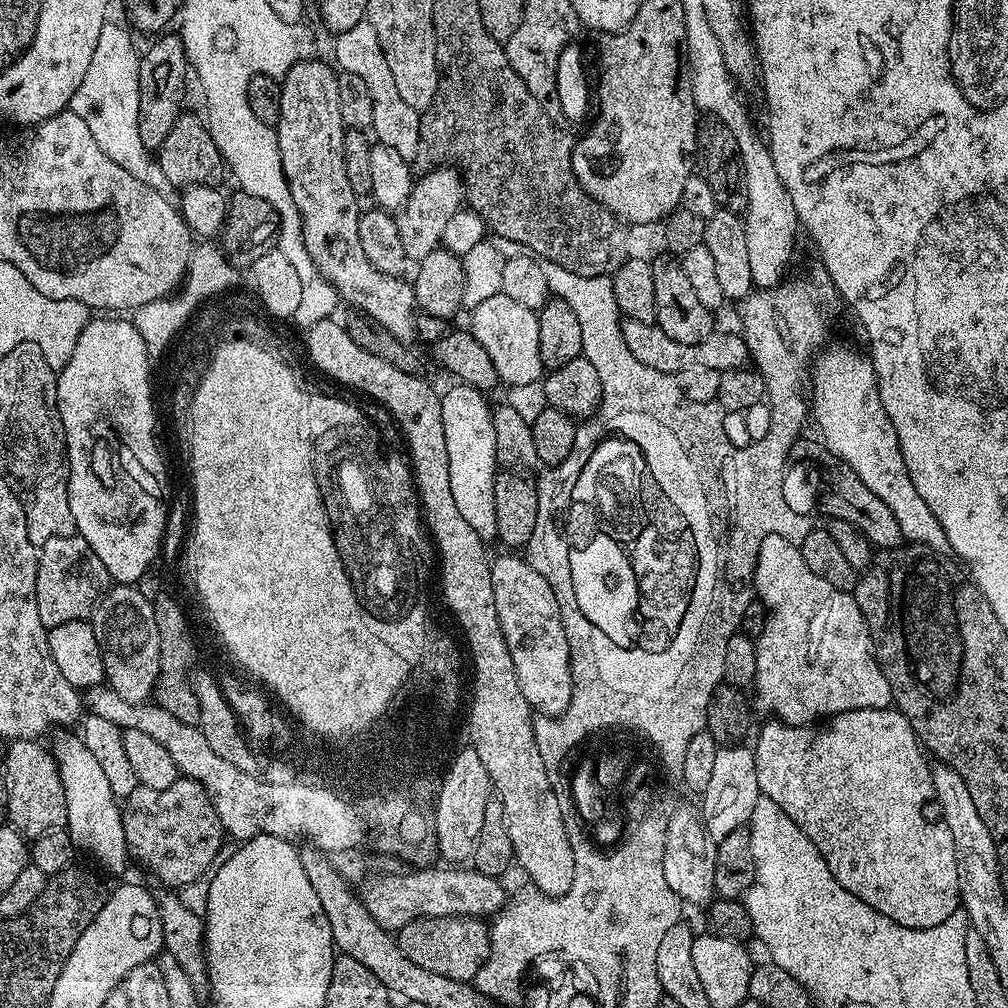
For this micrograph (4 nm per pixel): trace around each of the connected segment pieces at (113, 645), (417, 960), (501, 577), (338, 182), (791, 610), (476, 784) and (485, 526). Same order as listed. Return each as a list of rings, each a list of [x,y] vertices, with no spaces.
[[[130,584],[109,587],[100,597],[91,614],[90,623],[98,638],[100,657],[104,663],[104,678],[108,687],[128,703],[144,704],[156,691],[156,679],[160,673],[160,651],[158,650],[158,626],[154,622],[151,602]]]
[[[422,916],[399,929],[398,943],[402,954],[410,958],[414,966],[422,966],[422,970],[430,970],[430,974],[442,974],[442,978],[472,982],[488,957],[490,928],[484,922],[466,916]]]
[[[504,555],[508,556],[491,561],[494,610],[498,610],[498,622],[514,662],[522,698],[541,715],[561,716],[572,698],[572,663],[553,581],[542,578],[523,555]]]
[[[305,58],[298,61],[285,76],[280,85],[280,117],[274,125],[276,141],[280,151],[284,176],[294,198],[295,215],[300,218],[300,232],[304,235],[304,248],[316,268],[333,284],[336,295],[353,309],[364,312],[374,322],[378,322],[394,338],[411,341],[415,337],[415,320],[418,313],[416,295],[411,283],[400,276],[391,276],[375,268],[366,258],[366,250],[362,250],[362,242],[358,240],[358,222],[361,205],[354,190],[350,190],[350,178],[346,178],[346,158],[344,157],[344,133],[342,110],[338,110],[337,73],[331,63],[323,64],[317,58]]]
[[[778,534],[762,538],[752,582],[759,603],[766,609],[764,627],[755,637],[758,664],[754,693],[761,706],[772,712],[768,714],[781,724],[812,726],[850,710],[886,708],[893,703],[892,687],[870,647],[864,615],[855,595],[830,586],[826,578],[818,578],[818,574],[806,566],[806,558],[802,558],[793,541]]]
[[[464,746],[443,773],[435,804],[437,850],[441,857],[448,859],[445,861],[467,861],[471,857],[478,834],[486,826],[487,820],[484,819],[488,816],[488,799],[493,799],[493,796],[492,779],[486,766],[482,766],[482,758],[478,758],[471,746]]]
[[[453,383],[448,393],[440,396],[442,426],[446,434],[446,454],[450,458],[450,491],[454,494],[454,506],[466,518],[470,526],[485,542],[497,539],[496,495],[494,482],[498,475],[496,439],[492,408],[487,404],[485,393],[466,383]]]

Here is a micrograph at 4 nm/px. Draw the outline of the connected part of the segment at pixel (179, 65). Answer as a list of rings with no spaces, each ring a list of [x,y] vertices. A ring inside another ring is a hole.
[[[160,34],[148,48],[148,53],[140,59],[140,97],[138,98],[138,134],[142,134],[142,146],[149,150],[158,150],[166,142],[166,134],[182,114],[184,87],[190,80],[188,55],[179,35]]]

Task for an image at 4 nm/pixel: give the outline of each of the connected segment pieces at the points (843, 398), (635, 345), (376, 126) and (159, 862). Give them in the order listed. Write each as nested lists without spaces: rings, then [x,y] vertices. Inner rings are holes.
[[[828,346],[815,357],[810,368],[811,419],[816,419],[827,451],[848,464],[850,470],[854,470],[854,474],[858,474],[858,478],[862,478],[862,482],[866,482],[866,486],[890,506],[894,518],[898,518],[898,526],[902,526],[905,541],[947,553],[946,532],[938,518],[934,518],[934,510],[926,506],[922,494],[914,490],[914,482],[910,482],[898,434],[880,401],[876,371],[871,359],[861,352]]]
[[[625,319],[621,323],[620,329],[624,335],[626,346],[634,354],[634,358],[638,358],[638,362],[642,362],[659,372],[675,374],[685,364],[706,366],[710,370],[718,370],[721,373],[734,372],[743,369],[750,360],[744,337],[736,332],[734,334],[732,332],[714,330],[702,342],[697,344],[679,344],[674,342],[674,338],[670,338],[670,334],[666,334],[662,329],[656,327],[655,324]],[[746,362],[747,364],[744,364]]]
[[[365,19],[358,22],[358,26],[350,26],[350,30],[339,33],[335,40],[337,60],[335,63],[339,71],[358,74],[358,78],[362,78],[366,86],[370,86],[370,98],[374,98],[371,131],[374,136],[376,132],[375,139],[379,143],[391,146],[393,150],[398,150],[398,154],[402,154],[402,158],[406,158],[409,162],[415,161],[415,156],[422,152],[421,113],[398,95],[398,86],[394,86],[394,77],[390,75],[390,66],[386,62],[386,54],[382,54],[382,42],[378,42],[374,26]]]
[[[177,778],[174,786],[166,786],[166,790],[138,786],[123,801],[122,819],[129,853],[172,890],[205,875],[216,864],[218,850],[226,843],[225,828],[212,800],[196,780]]]

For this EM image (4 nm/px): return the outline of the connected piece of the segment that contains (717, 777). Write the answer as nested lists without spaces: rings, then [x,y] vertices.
[[[717,747],[710,783],[707,784],[706,790],[702,794],[702,800],[704,800],[702,819],[706,830],[711,834],[712,839],[717,842],[726,838],[726,834],[730,834],[730,830],[743,828],[751,821],[754,806],[762,794],[758,786],[755,751],[751,747],[744,747]]]

